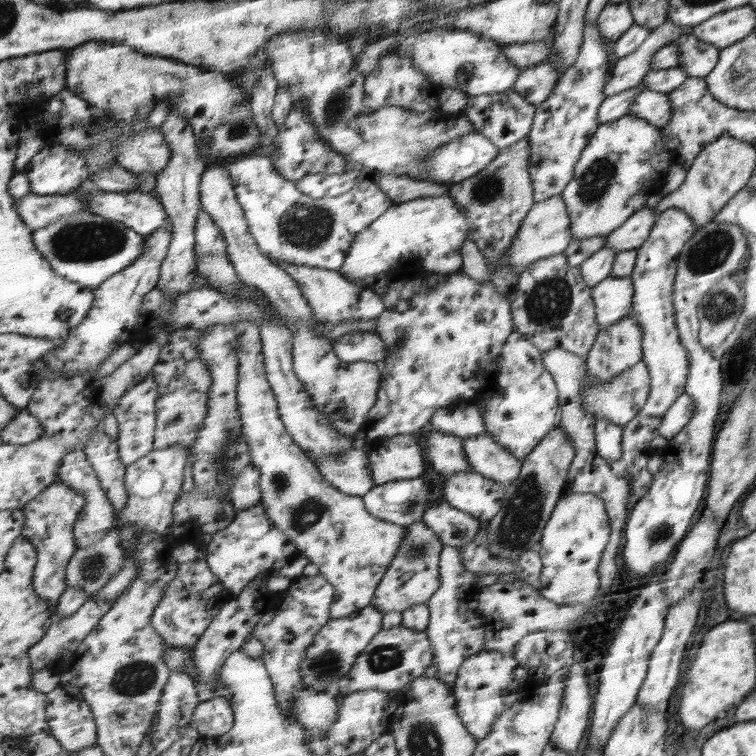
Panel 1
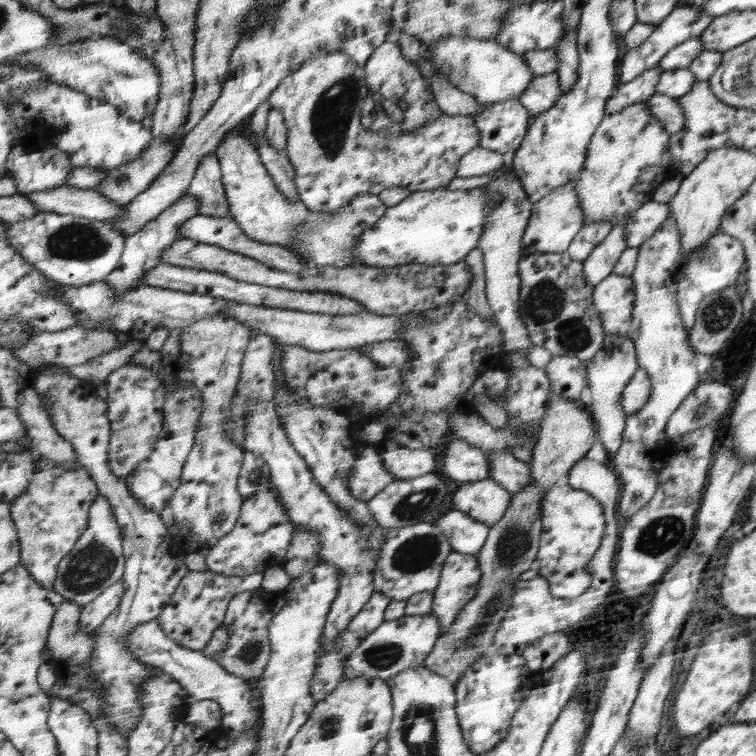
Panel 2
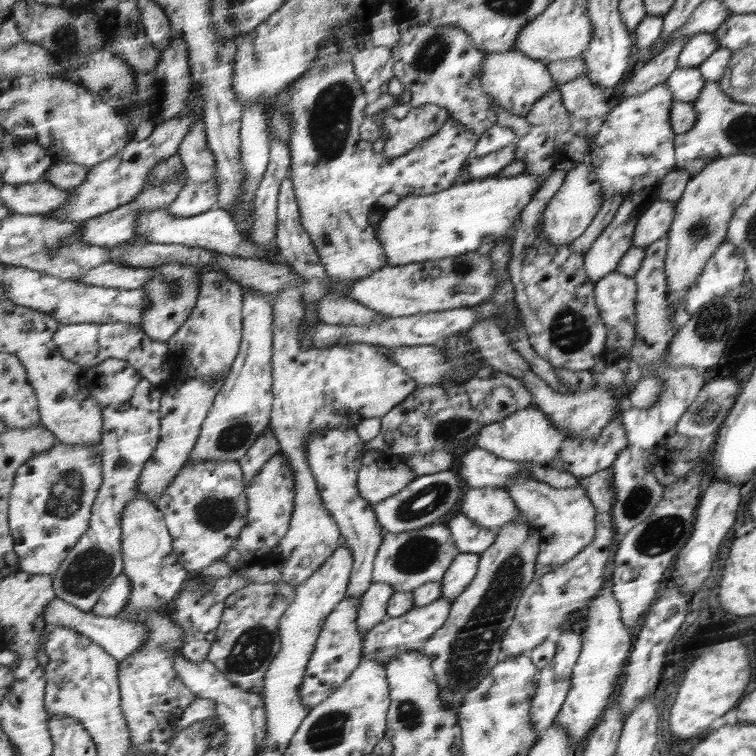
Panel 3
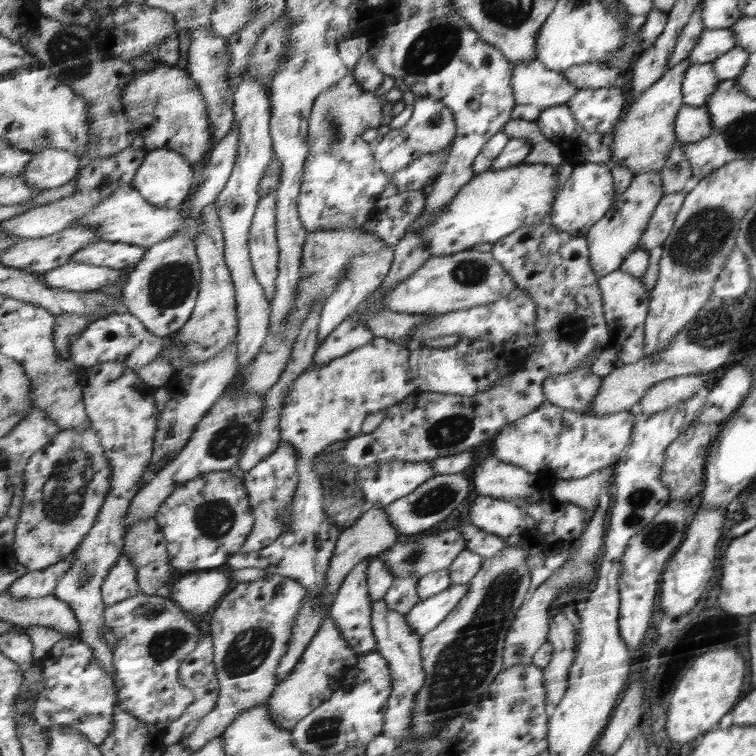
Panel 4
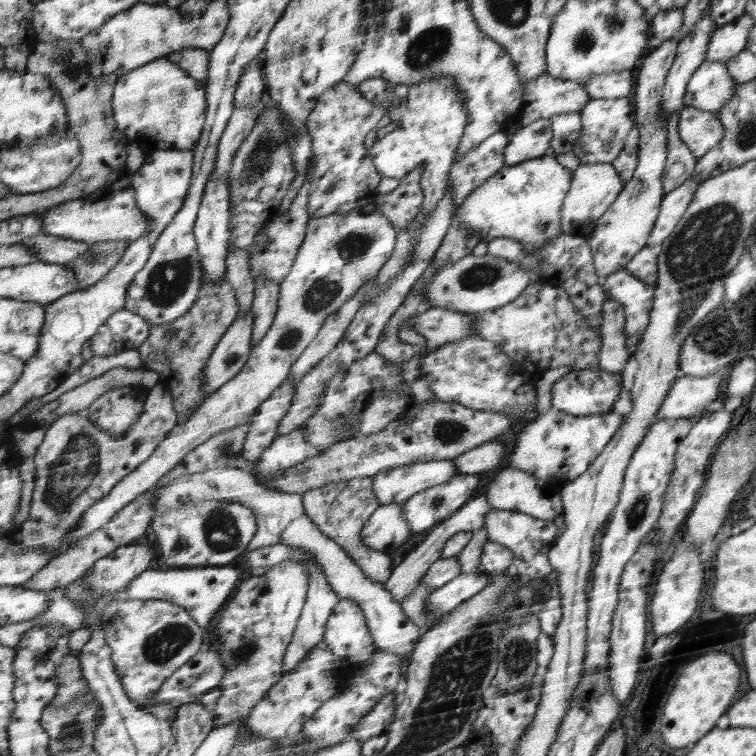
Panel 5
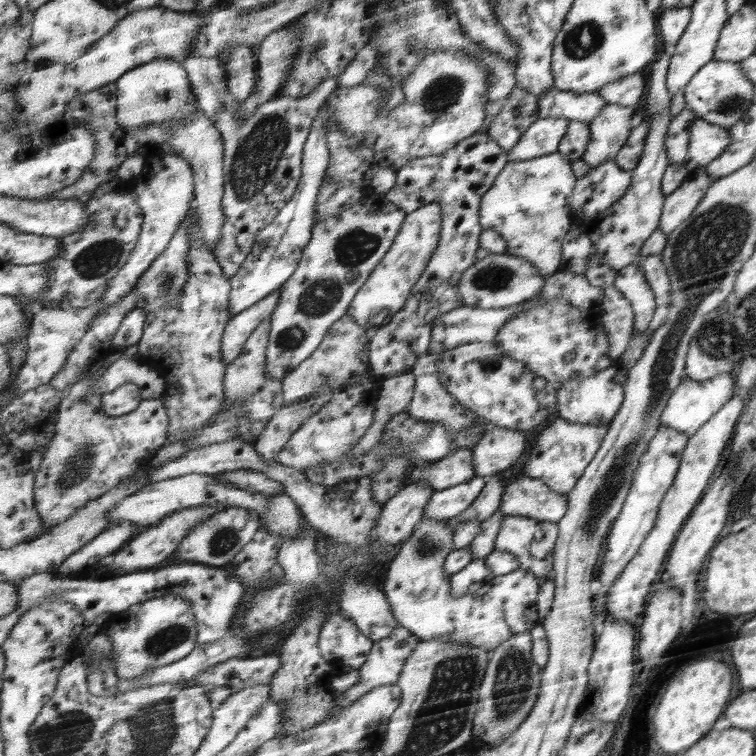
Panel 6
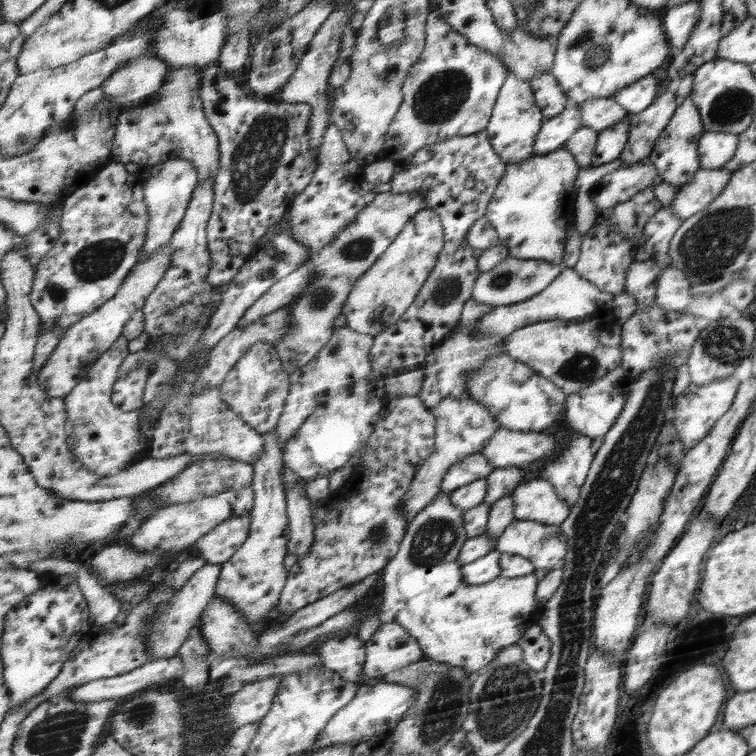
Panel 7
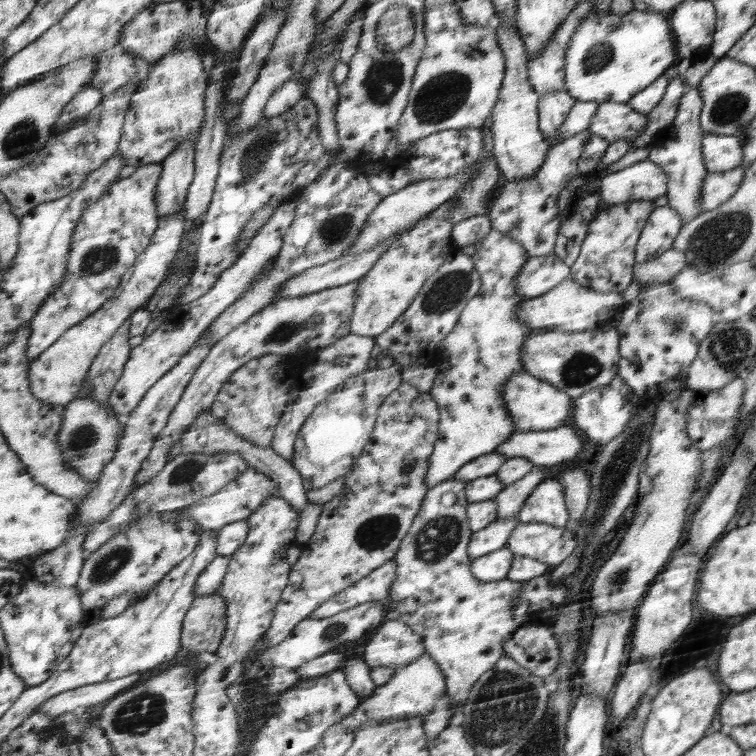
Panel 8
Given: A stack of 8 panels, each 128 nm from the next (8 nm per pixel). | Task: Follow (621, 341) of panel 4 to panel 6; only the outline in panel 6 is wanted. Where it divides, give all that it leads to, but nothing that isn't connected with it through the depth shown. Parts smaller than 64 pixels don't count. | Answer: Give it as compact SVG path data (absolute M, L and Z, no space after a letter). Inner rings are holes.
M632 264L617 271L613 286L630 302L634 312L634 333L648 328L656 310L656 298L652 288L644 278L640 265Z

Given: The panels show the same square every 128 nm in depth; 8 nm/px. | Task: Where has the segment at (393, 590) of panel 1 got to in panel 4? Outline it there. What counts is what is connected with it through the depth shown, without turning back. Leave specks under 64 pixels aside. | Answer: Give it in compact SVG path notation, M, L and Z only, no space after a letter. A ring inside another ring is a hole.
M454 526L447 531L434 535L420 535L414 542L408 540L408 535L402 536L391 549L378 554L378 558L386 563L388 570L394 577L415 576L417 580L430 574L439 573L440 570L450 569L452 561L459 556L467 546L463 532Z

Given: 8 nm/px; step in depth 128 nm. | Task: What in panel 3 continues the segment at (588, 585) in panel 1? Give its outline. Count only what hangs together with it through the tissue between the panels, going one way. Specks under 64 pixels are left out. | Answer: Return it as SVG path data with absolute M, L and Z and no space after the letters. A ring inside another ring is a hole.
M527 471L515 474L512 481L509 481L506 491L517 505L517 509L527 519L527 522L530 522L530 525L538 530L538 533L542 537L542 545L540 545L539 556L537 558L538 566L545 567L552 565L554 566L553 568L560 568L559 566L565 565L566 562L573 559L595 537L596 509L584 488L580 486L574 488L556 488L550 486L547 482L536 480L534 475L530 471Z

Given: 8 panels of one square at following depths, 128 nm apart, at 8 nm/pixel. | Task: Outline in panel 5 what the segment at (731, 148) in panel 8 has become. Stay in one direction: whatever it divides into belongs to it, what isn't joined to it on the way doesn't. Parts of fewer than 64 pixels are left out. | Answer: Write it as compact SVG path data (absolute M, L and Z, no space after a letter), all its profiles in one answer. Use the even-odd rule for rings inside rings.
M686 107L679 113L677 131L681 141L690 147L695 159L702 158L719 145L726 132L717 113Z

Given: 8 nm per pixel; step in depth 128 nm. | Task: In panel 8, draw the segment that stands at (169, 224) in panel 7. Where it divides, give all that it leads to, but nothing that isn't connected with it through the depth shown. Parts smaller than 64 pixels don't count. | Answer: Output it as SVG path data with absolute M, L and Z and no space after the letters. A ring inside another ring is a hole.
M182 141L163 162L163 177L158 187L161 220L174 217L186 204L191 182L195 178L195 146Z

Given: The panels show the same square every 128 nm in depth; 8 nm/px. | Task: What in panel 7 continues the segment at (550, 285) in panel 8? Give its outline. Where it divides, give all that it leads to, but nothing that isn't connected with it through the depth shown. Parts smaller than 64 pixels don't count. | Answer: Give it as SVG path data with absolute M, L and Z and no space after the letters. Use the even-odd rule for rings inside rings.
M508 256L499 265L496 265L494 269L488 272L480 272L470 300L494 307L515 305L516 303L529 301L543 293L563 273L565 267L564 264L553 265L548 261L518 259Z

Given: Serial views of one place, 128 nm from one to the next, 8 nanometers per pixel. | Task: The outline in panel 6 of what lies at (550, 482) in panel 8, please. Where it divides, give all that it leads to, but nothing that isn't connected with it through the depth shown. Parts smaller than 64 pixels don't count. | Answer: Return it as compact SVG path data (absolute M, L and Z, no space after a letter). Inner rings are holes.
M520 475L505 486L499 509L506 515L558 522L567 512L567 496L552 491L544 481Z

